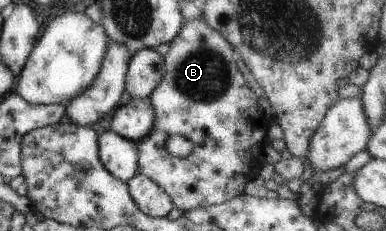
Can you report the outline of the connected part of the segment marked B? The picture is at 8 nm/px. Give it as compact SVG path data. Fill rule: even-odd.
M203 18L183 22L181 30L168 45L169 50L163 57L163 76L148 96L154 112L151 130L136 142L138 171L160 186L170 196L173 205L183 211L216 205L243 193L245 183L251 179L251 146L267 139L270 118L255 111L257 97L234 48L207 26ZM169 135L181 135L190 140L194 146L190 154L182 159L173 158L165 148Z

